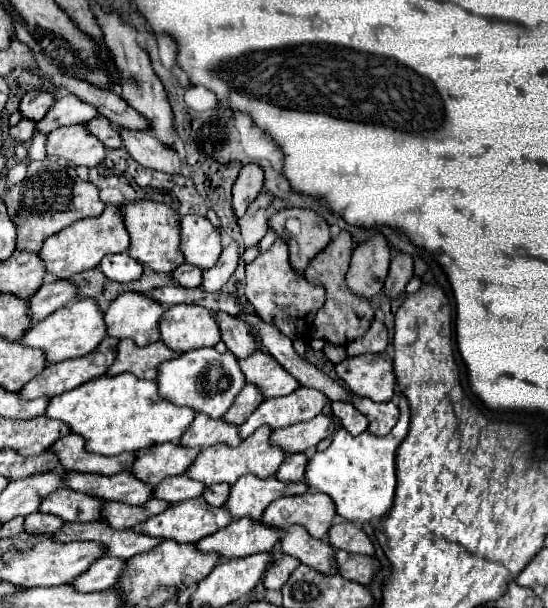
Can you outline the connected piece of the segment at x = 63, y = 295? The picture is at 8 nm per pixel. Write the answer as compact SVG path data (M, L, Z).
M56 279L52 283L44 283L40 291L30 299L30 315L34 319L44 319L56 309L72 303L78 297L78 285L70 279Z

